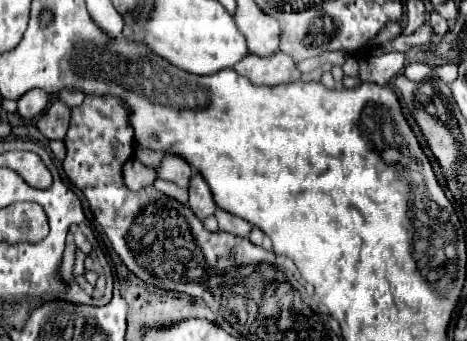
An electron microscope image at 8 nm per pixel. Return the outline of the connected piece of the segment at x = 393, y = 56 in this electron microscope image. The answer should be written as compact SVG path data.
M390 52L382 56L368 56L360 60L360 80L362 82L376 82L376 84L390 84L392 78L404 68L404 54Z

